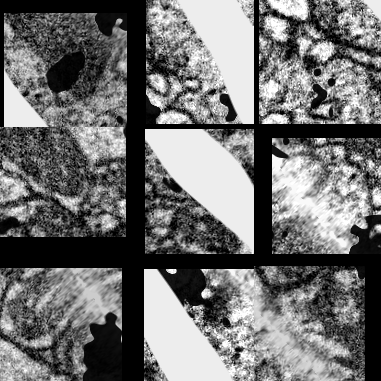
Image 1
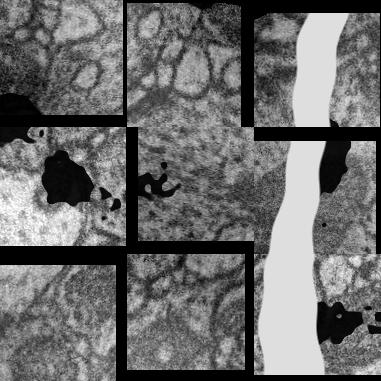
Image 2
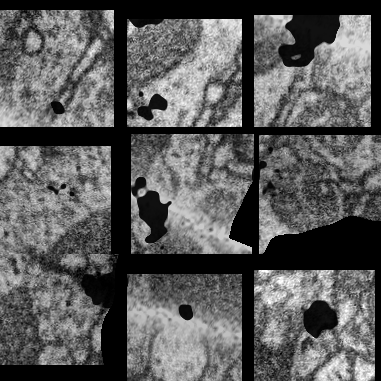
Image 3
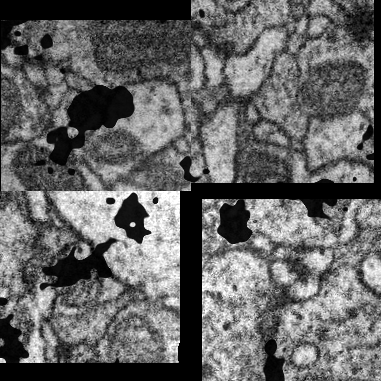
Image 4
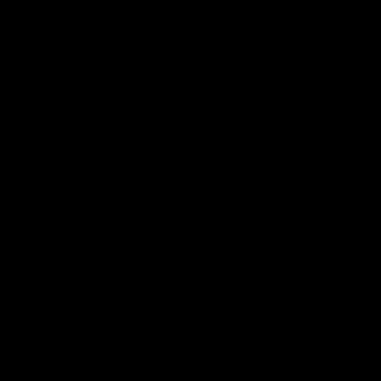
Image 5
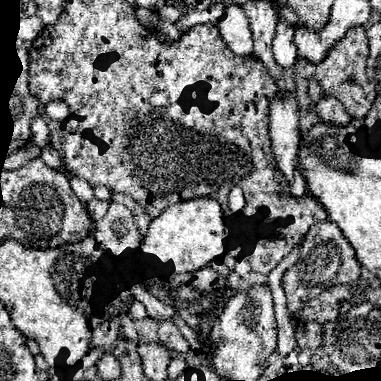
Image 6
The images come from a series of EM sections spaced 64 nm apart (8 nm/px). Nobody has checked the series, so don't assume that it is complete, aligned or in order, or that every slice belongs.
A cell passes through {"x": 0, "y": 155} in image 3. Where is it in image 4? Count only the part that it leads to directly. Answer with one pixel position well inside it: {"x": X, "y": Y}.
{"x": 374, "y": 274}

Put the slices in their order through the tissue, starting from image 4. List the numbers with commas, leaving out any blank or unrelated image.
4, 6, 1, 2, 3

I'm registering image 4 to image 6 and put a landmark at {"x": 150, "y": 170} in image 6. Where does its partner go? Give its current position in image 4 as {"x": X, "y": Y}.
{"x": 102, "y": 53}

